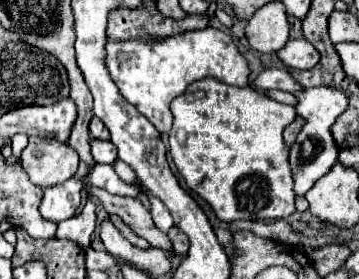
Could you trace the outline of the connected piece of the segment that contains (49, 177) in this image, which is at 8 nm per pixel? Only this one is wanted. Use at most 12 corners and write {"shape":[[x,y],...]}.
{"shape":[[30,137],[20,163],[38,187],[70,179],[78,153]]}

